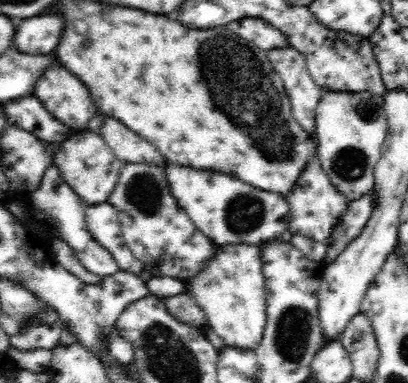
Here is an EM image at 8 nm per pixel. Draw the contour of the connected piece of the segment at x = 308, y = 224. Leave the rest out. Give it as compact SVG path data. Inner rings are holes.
M317 151L312 153L305 167L297 176L296 182L284 196L289 206L290 220L288 229L291 234L305 235L312 240L328 243L331 228L337 218L348 206L349 201L344 198L331 183L328 175L323 171Z

